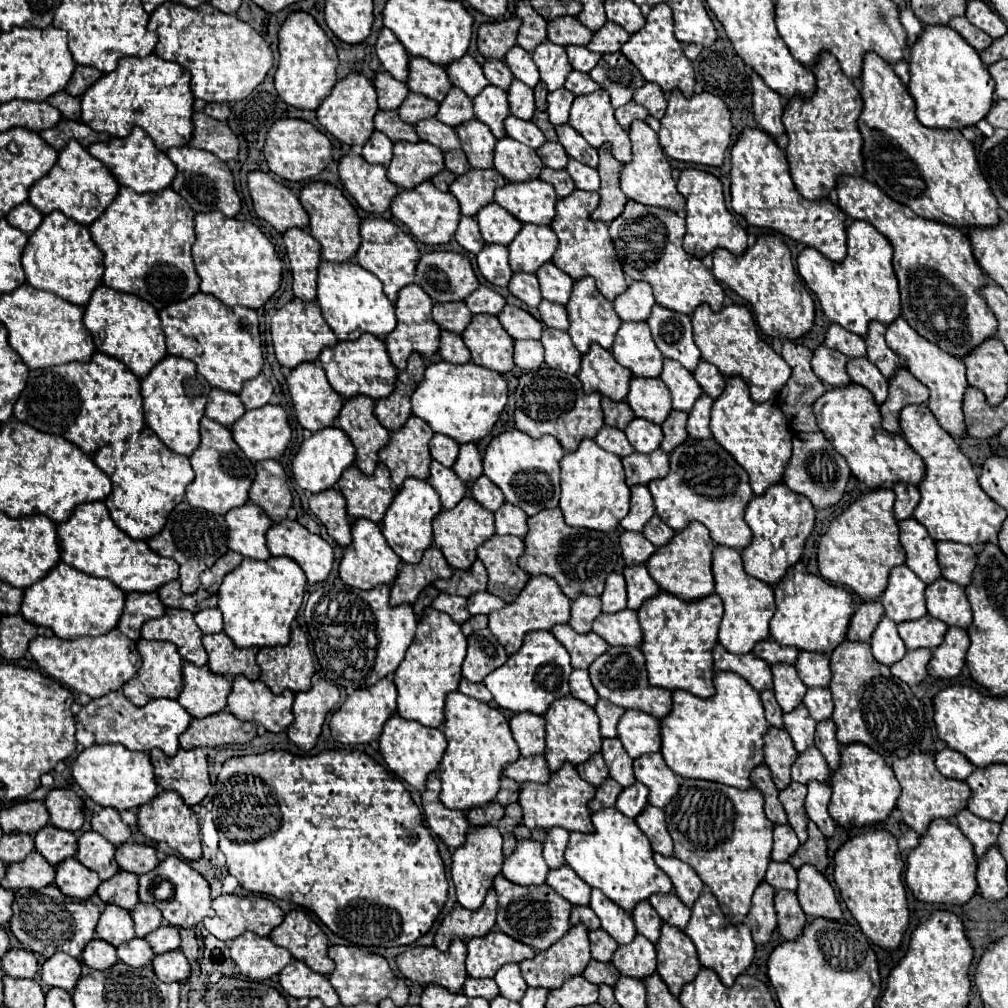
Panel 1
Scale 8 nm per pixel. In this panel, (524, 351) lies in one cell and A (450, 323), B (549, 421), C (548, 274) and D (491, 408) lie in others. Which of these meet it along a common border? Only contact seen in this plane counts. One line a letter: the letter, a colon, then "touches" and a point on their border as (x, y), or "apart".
A: apart
B: touches (533, 370)
C: apart
D: apart

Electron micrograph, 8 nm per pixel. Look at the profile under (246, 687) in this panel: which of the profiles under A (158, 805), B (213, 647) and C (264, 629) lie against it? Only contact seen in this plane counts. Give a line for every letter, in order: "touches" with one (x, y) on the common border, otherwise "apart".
A: apart
B: touches (245, 676)
C: apart

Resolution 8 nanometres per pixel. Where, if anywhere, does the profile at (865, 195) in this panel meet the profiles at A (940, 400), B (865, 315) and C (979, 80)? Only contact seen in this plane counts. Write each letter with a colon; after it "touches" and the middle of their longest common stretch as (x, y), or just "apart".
A: touches (929, 340)
B: touches (892, 256)
C: apart

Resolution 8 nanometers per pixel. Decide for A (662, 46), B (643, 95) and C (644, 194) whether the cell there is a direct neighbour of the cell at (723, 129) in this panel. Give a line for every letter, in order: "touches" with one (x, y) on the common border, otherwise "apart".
A: touches (682, 93)
B: touches (665, 109)
C: touches (661, 146)

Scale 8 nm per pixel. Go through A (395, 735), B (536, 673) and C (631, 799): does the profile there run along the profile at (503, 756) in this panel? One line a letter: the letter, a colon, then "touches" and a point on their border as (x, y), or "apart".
A: touches (445, 749)
B: touches (498, 707)
C: apart

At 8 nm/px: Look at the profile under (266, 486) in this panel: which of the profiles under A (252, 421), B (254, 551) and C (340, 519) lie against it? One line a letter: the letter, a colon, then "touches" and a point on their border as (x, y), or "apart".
A: touches (265, 460)
B: touches (263, 510)
C: apart

